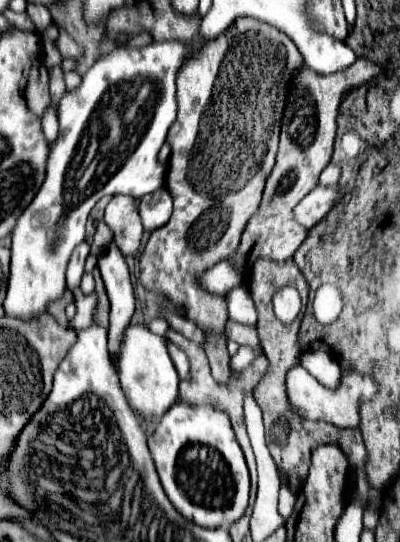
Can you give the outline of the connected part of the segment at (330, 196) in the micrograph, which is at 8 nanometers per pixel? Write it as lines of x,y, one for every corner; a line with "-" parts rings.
316,186
310,196
305,196
292,210
294,220
298,224
302,224
304,228
314,226
318,220
322,220
326,216
326,212
334,206
338,198
338,186
330,186
330,188
322,188

